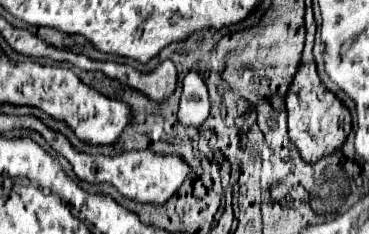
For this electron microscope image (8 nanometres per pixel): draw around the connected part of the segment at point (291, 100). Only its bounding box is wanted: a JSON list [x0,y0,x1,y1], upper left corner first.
[286,33,350,163]

